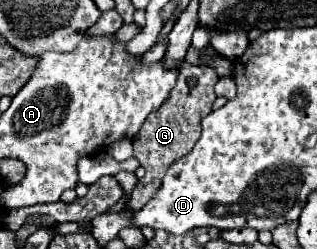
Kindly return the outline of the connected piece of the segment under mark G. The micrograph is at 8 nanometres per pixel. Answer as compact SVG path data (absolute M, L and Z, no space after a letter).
M183 61L183 65L179 67L179 81L175 83L171 97L155 113L151 113L151 117L147 117L147 121L143 123L143 129L139 129L139 133L133 137L135 157L139 159L141 167L145 167L147 173L143 179L139 179L139 183L133 189L133 195L129 201L131 211L139 211L155 195L169 165L175 159L187 155L193 149L193 145L199 141L201 119L207 113L211 113L211 105L215 101L213 87L217 81L219 81L219 75L215 73L215 69L207 65L199 67Z

